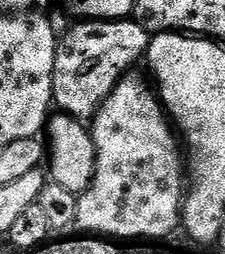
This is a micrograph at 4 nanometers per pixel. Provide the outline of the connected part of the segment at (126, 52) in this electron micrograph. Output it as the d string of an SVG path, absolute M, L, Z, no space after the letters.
M84 19L73 24L56 42L52 99L61 114L75 117L77 121L91 122L102 103L114 91L114 87L129 72L131 65L141 64L147 54L150 34L134 19Z

